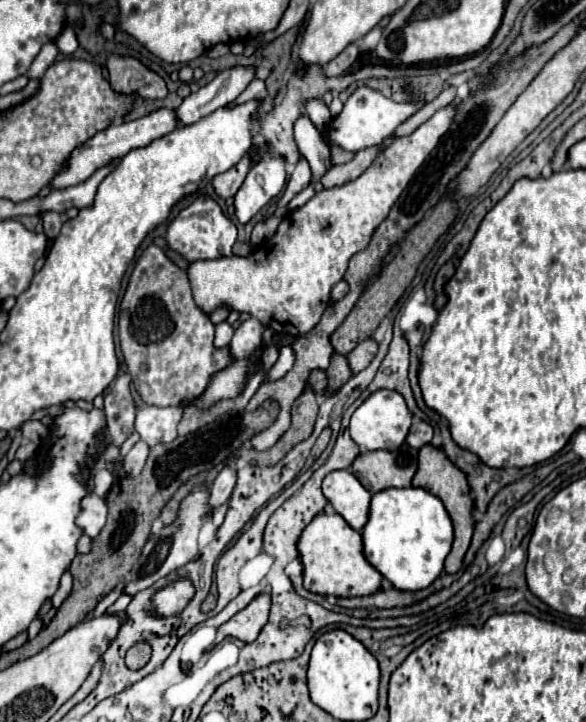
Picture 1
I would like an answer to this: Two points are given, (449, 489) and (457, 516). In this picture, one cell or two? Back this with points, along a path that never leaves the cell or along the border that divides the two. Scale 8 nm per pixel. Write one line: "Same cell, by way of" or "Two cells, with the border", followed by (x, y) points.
Same cell, by way of (452, 502)

